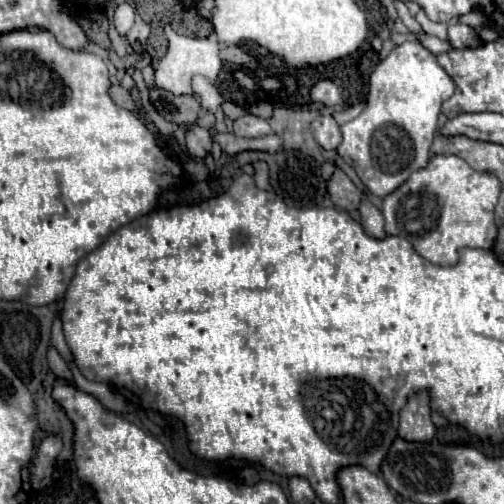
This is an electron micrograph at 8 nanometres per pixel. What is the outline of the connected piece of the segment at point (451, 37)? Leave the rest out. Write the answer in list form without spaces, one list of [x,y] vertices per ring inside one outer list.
[[[452,24],[448,30],[448,42],[454,48],[476,48],[480,44],[480,38],[472,26]]]

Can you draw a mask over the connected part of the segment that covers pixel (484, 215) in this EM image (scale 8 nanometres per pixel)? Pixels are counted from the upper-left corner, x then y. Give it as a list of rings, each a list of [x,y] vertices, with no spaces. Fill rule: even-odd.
[[[432,156],[424,168],[382,200],[386,234],[406,238],[432,264],[452,266],[458,262],[460,248],[490,250],[494,246],[498,234],[494,208],[500,192],[502,184],[494,174],[478,172],[458,156]]]

